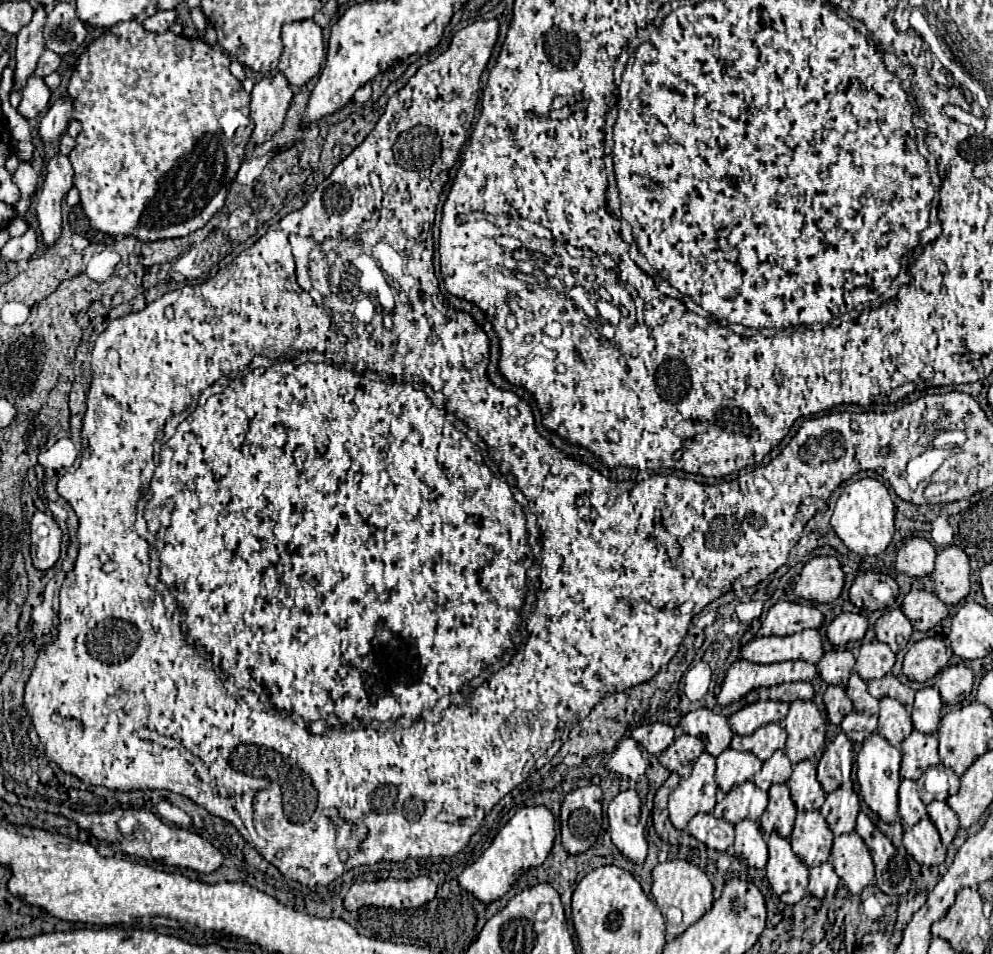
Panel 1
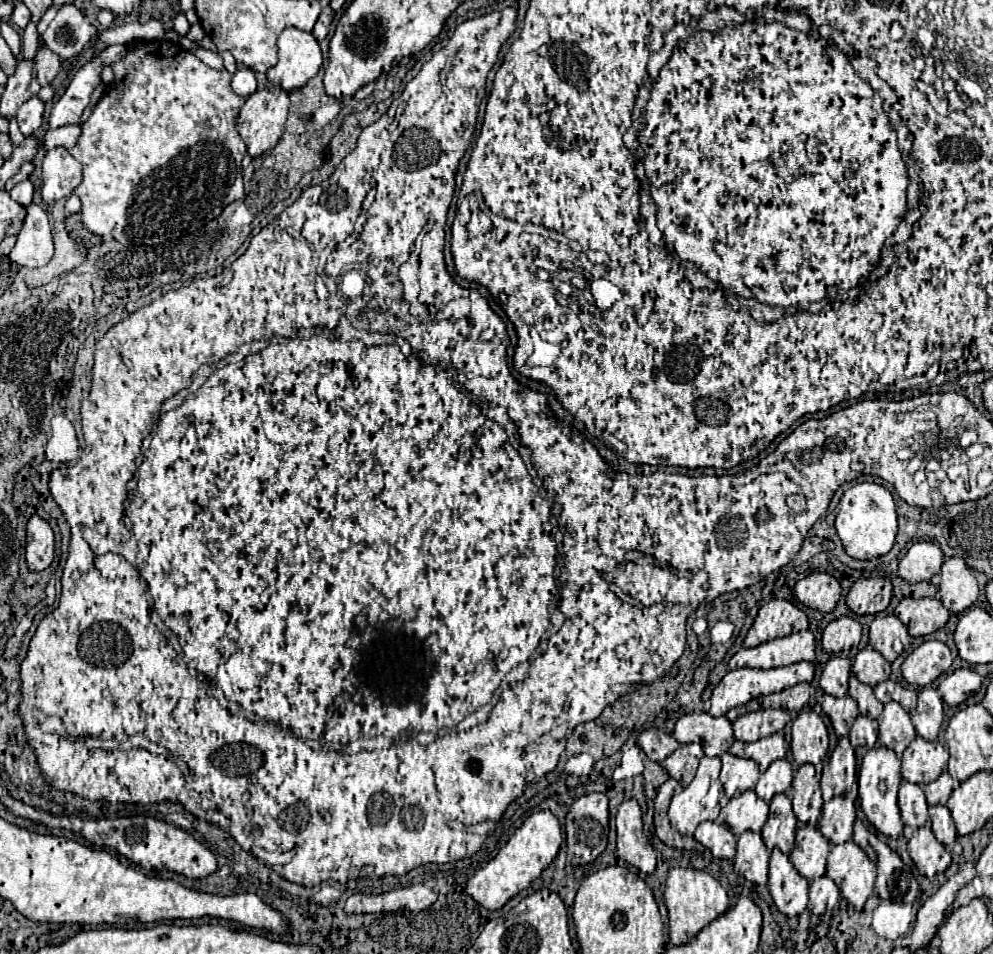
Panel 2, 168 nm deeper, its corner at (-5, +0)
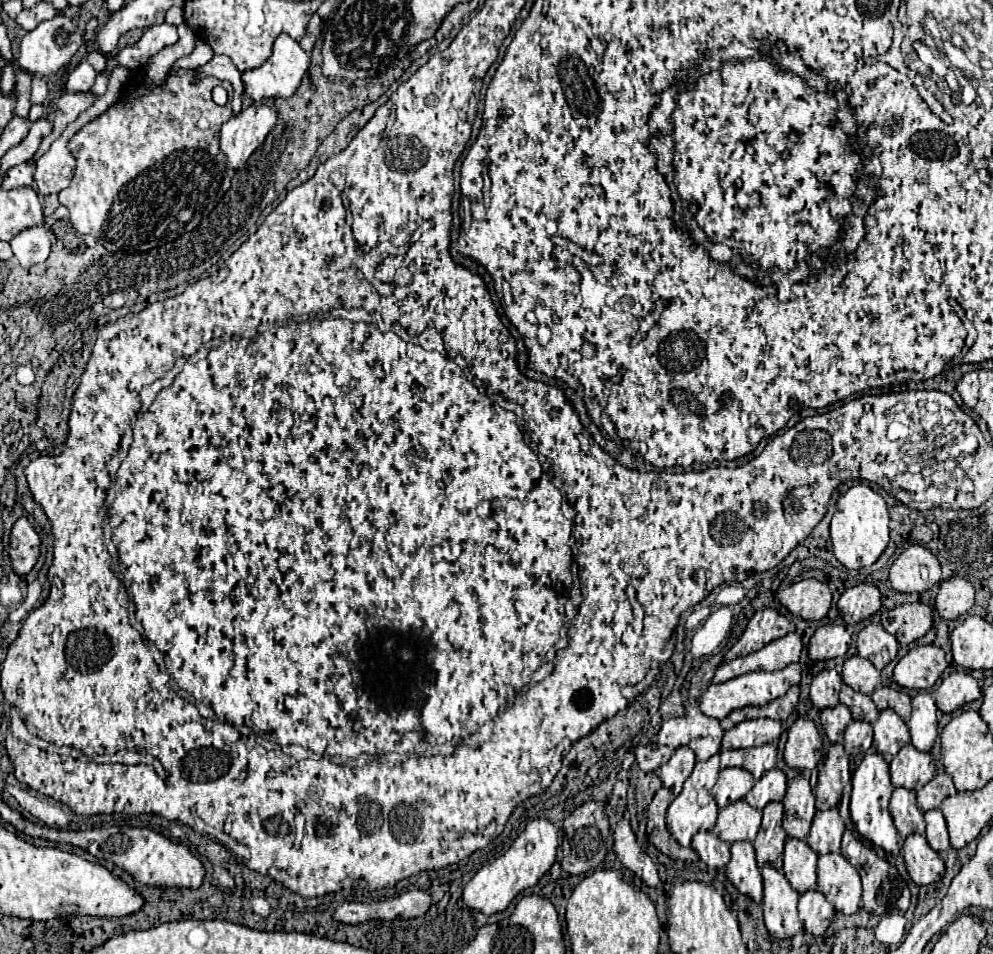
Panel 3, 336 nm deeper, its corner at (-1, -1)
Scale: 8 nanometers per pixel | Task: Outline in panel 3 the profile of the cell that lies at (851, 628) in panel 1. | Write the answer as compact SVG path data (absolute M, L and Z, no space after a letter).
M826 624L814 632L810 638L808 654L812 660L830 660L836 656L844 656L846 650L850 648L850 632L846 626L836 626L836 624Z

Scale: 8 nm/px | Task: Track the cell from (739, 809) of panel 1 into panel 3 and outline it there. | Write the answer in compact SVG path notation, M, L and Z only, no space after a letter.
M736 800L732 804L726 804L724 808L720 808L716 820L718 838L722 838L728 844L734 844L738 840L754 842L760 830L760 820L762 812L752 808L746 800Z

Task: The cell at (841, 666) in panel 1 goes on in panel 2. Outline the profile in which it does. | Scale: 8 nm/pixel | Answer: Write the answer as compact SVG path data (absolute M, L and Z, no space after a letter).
M830 657L828 663L824 665L824 671L822 671L818 685L824 689L824 693L828 693L832 697L844 697L848 691L850 669L852 669L850 659Z

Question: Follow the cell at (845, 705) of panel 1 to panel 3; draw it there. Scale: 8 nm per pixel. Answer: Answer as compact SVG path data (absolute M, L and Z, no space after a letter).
M838 704L834 708L824 708L820 710L820 722L830 742L842 742L846 726L852 722L850 708L844 704Z

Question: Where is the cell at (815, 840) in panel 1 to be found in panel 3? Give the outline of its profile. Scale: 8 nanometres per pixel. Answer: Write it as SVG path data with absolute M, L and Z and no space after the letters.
M788 838L784 848L784 862L786 862L786 878L788 882L802 894L806 890L816 888L816 860L818 854L808 846L806 840Z

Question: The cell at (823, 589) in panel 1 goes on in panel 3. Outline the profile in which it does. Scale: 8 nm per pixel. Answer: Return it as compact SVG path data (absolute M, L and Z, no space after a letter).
M800 580L778 592L778 600L794 616L804 620L822 620L830 610L832 592L824 582Z

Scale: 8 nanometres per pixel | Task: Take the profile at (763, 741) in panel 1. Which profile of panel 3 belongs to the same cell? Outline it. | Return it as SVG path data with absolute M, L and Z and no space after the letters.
M764 744L764 746L754 746L748 750L726 750L720 752L720 766L738 766L738 768L746 768L756 780L760 780L768 770L772 770L776 766L776 758L778 758L778 750L772 744Z

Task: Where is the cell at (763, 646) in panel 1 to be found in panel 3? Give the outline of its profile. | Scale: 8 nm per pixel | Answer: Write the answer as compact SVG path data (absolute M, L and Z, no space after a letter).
M790 632L784 638L778 638L748 656L740 656L730 662L724 662L716 670L712 682L714 684L726 682L730 678L736 678L754 670L766 670L766 672L782 670L788 664L798 662L800 652L802 652L802 636L798 632Z

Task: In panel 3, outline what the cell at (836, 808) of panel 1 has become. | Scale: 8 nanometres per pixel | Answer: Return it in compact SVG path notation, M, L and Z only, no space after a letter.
M838 808L822 810L816 812L814 822L812 822L812 832L808 834L806 842L812 838L812 848L818 854L828 854L828 852L840 852L840 840L844 834L844 820L840 818Z

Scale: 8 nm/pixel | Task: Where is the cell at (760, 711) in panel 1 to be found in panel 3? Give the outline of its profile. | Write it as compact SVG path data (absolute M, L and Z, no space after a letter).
M770 718L744 720L724 734L722 750L754 748L754 746L770 744L776 742L780 734L782 734L782 724L778 720L770 720Z

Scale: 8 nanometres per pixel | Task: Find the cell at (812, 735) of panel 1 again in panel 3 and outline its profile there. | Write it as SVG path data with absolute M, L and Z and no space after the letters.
M798 718L788 730L784 762L790 768L812 770L822 758L822 738L812 720Z

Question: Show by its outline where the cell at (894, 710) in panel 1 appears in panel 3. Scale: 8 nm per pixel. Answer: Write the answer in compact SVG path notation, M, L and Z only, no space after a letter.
M882 710L880 718L874 722L874 742L882 756L896 756L902 746L910 744L910 732L906 722L894 710Z

